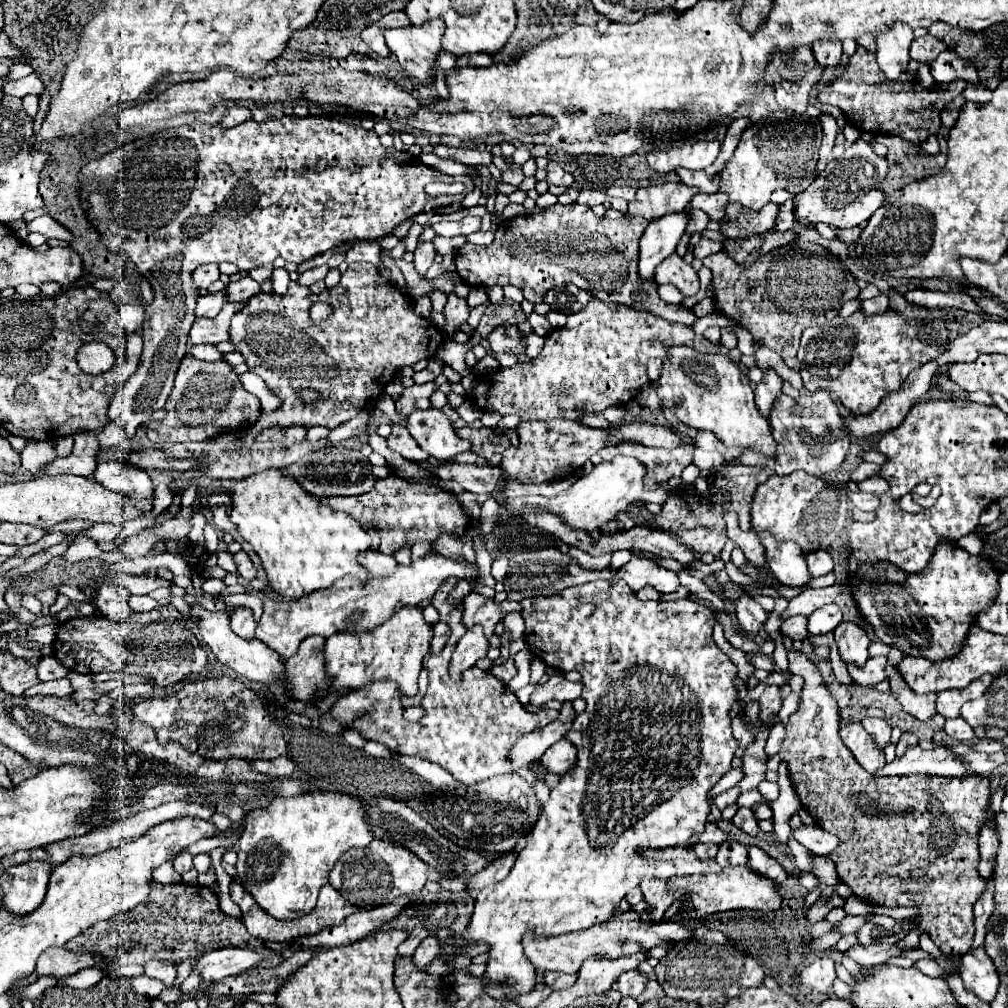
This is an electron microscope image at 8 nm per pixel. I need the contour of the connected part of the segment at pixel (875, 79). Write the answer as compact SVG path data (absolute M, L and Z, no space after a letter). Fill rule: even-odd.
M858 47L856 55L850 57L850 65L846 73L834 81L830 87L826 87L818 99L828 105L836 105L847 121L856 126L860 131L874 133L874 119L880 123L880 133L890 133L890 135L900 135L916 145L920 145L930 133L936 133L940 127L940 117L938 113L946 107L946 103L954 97L958 97L966 83L956 81L948 85L938 85L934 83L932 87L922 87L917 78L908 72L902 73L902 79L896 83L890 83L888 79L882 79L878 71L878 63L874 53L868 53L864 47ZM944 89L944 91L938 91Z

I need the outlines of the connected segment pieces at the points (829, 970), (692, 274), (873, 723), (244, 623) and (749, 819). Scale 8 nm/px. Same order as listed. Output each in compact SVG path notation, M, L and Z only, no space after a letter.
M824 955L822 959L816 959L810 967L802 969L798 973L798 979L802 985L816 989L820 993L832 993L832 985L836 979L836 969L834 969L834 961Z
M676 253L666 257L656 267L654 279L656 279L656 283L670 283L670 285L678 287L678 291L684 297L694 297L698 293L698 275L696 275L696 271L692 269L692 265L684 263L684 259L678 257Z
M868 717L868 719L862 721L862 727L864 727L866 731L870 731L876 747L878 747L880 751L884 751L886 745L888 745L888 741L890 741L890 725L888 725L884 719Z
M236 607L232 611L232 631L240 637L246 637L246 639L252 639L254 637L254 629L256 629L256 621L252 617L252 611L248 607Z
M738 809L738 813L734 815L732 823L734 823L738 829L742 829L744 833L752 835L752 837L756 837L756 833L758 833L758 821L754 819L752 809Z

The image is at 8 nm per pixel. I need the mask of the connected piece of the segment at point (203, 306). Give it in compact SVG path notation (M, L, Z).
M220 291L220 293L214 293L214 295L208 293L204 297L198 297L196 317L214 317L214 315L218 315L218 311L224 305L224 299L226 299L226 291Z

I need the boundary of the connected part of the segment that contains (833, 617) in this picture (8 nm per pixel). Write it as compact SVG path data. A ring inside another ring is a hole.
M834 603L824 605L820 609L816 609L810 617L808 617L808 631L812 635L822 635L822 633L830 633L838 627L838 623L842 621L842 609Z

